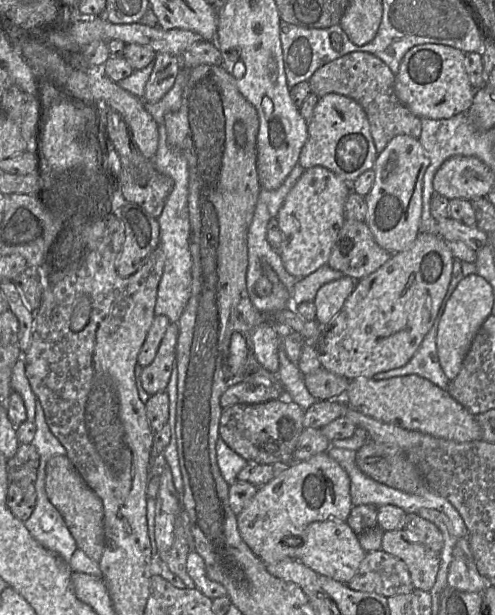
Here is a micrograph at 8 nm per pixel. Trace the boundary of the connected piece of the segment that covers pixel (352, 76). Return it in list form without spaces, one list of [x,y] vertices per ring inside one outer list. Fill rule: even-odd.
[[[365,51],[345,54],[318,68],[309,79],[311,92],[319,98],[338,93],[357,101],[367,114],[370,132],[378,154],[397,135],[407,135],[419,139],[421,119],[414,115],[395,93],[395,74],[378,57]]]

